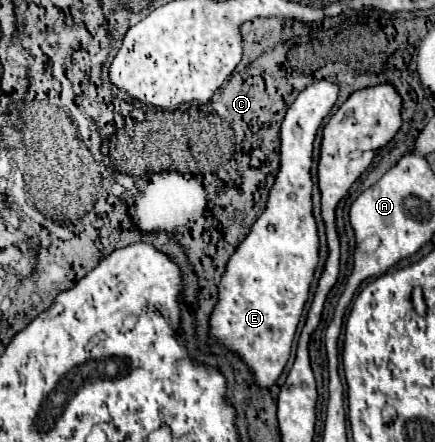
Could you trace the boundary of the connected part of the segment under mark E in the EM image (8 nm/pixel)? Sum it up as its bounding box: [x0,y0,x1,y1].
[210,80,338,388]

